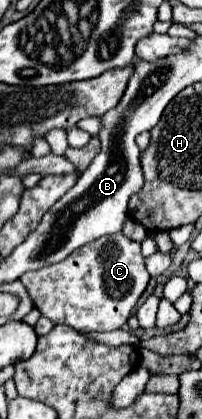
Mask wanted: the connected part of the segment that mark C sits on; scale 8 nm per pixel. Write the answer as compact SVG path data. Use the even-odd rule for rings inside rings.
M100 237L78 251L72 251L64 261L28 271L20 277L36 309L54 323L70 325L80 333L114 331L124 327L140 295L144 293L150 275L144 267L140 245L118 245L118 239Z

